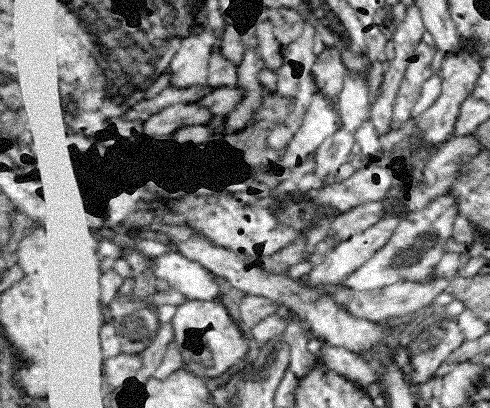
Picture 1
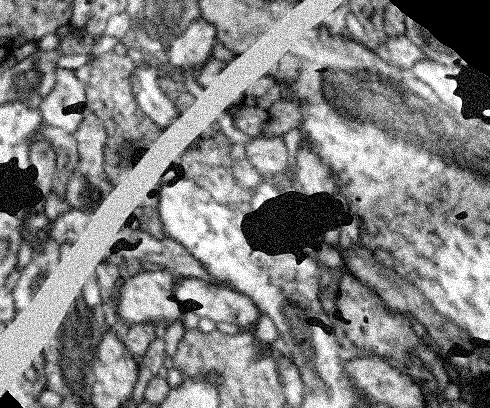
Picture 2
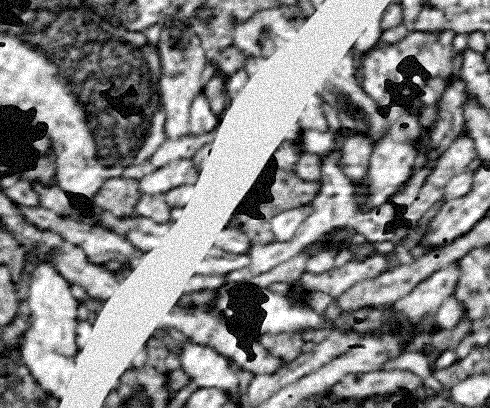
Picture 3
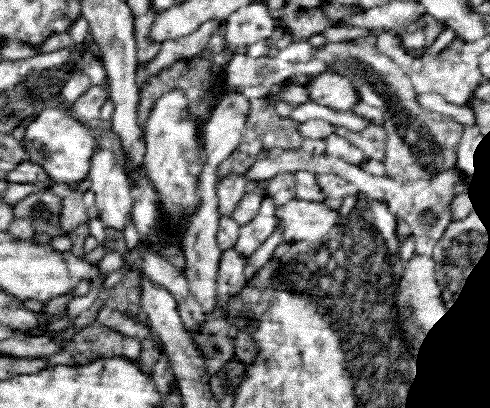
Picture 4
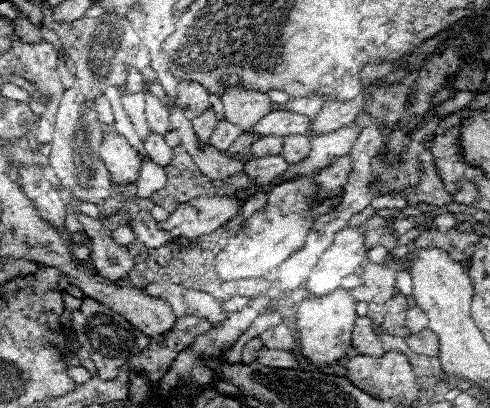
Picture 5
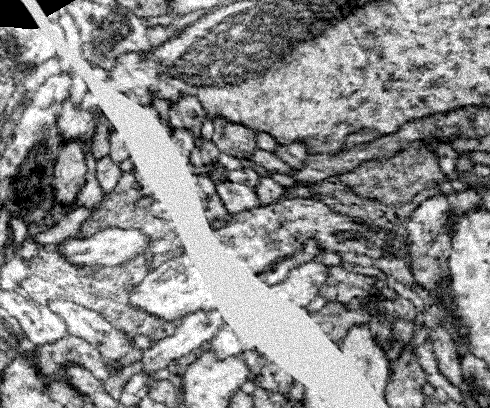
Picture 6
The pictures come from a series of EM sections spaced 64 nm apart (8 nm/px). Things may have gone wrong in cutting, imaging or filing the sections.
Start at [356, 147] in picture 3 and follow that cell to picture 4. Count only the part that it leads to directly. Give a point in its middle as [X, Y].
[333, 91]

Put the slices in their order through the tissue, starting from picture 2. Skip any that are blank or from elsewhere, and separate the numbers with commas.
2, 6, 5, 4, 1, 3

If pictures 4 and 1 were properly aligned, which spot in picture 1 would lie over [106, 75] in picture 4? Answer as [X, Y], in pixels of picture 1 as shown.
[278, 307]

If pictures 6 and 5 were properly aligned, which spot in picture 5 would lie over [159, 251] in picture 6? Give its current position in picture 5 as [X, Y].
[231, 217]

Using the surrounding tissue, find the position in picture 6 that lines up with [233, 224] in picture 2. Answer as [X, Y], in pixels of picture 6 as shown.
[236, 236]

